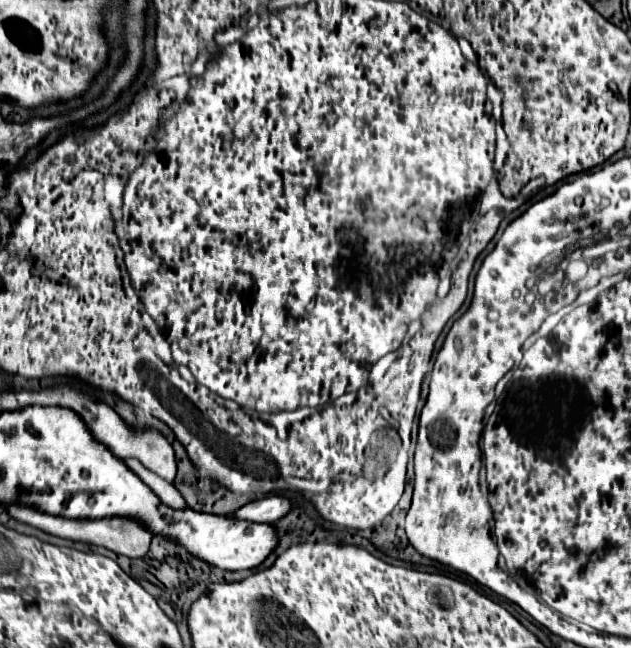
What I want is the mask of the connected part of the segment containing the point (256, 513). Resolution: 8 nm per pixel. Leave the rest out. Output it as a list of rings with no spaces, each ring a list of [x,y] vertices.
[[[267,496],[263,500],[249,502],[235,510],[231,518],[235,520],[245,520],[245,522],[267,522],[273,524],[275,520],[283,518],[291,510],[291,502],[281,496]]]

